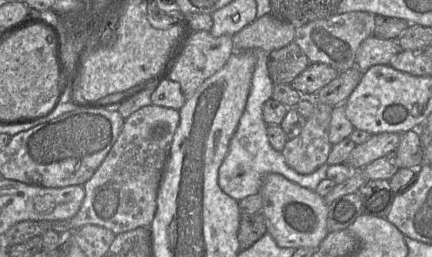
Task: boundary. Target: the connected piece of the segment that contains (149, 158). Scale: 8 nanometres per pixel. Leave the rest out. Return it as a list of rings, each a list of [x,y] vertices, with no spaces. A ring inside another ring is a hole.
[[[153,104],[140,108],[125,119],[108,155],[83,185],[85,197],[79,211],[72,218],[49,221],[49,231],[67,235],[90,224],[105,227],[117,235],[138,227],[150,227],[156,212],[160,181],[179,120],[178,110]]]

